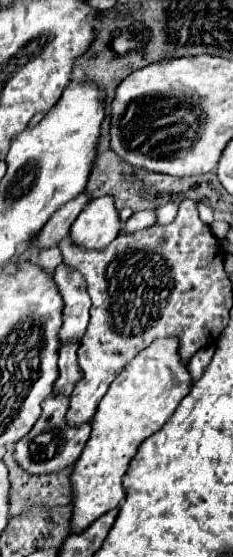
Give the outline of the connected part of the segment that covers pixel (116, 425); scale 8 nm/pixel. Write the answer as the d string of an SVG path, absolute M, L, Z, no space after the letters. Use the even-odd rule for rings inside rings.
M157 338L145 352L137 354L131 364L111 382L107 394L99 402L99 408L91 420L91 438L87 440L83 454L73 464L71 492L71 534L83 532L99 516L115 508L125 498L121 484L123 474L129 468L139 444L155 434L177 410L179 402L191 390L191 376L187 366L179 362L175 338Z

